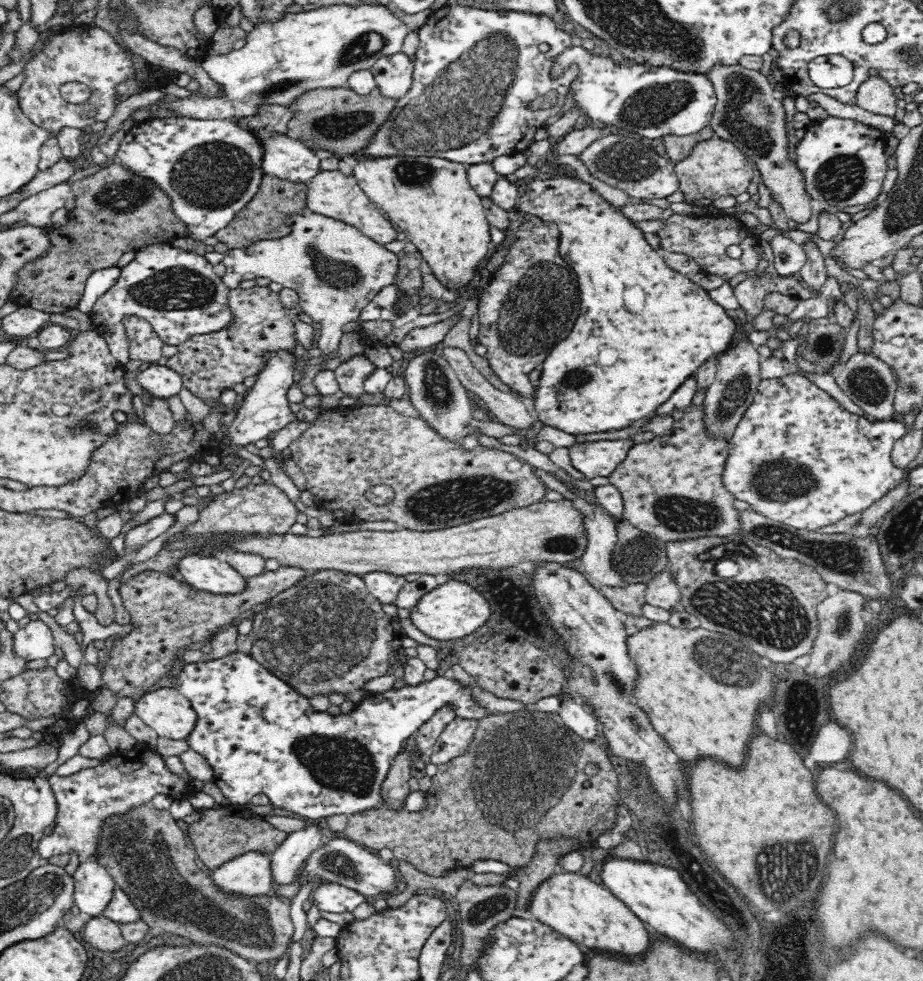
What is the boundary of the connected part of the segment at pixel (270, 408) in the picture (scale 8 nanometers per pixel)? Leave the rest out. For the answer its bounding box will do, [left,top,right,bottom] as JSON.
[228,351,300,447]

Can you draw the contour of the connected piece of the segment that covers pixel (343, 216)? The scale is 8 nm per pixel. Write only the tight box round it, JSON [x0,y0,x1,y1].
[306,169,398,247]

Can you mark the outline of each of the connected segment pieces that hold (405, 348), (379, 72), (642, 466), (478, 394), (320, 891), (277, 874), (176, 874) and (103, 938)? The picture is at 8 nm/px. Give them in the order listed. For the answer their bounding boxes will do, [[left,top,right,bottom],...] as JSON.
[[397,317,461,353],[370,52,413,100],[608,404,740,544],[440,347,534,433],[314,883,366,912],[271,826,324,885],[96,804,294,964],[83,914,126,952]]

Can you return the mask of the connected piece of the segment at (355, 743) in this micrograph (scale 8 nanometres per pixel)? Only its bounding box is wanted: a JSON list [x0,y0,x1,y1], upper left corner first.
[173,650,490,820]

